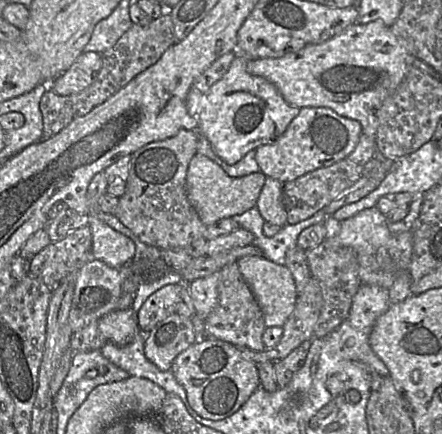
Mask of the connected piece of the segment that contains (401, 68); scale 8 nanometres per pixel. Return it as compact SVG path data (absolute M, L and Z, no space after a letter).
M374 21L356 23L321 44L307 45L280 58L250 59L246 70L274 84L287 103L298 108L332 109L359 122L363 134L375 141L379 111L413 67L413 59L389 27Z

